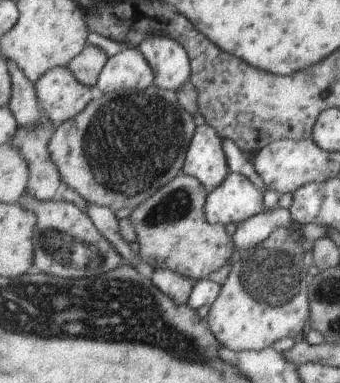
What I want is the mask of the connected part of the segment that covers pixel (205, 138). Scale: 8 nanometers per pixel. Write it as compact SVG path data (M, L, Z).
M203 123L195 127L181 173L200 180L212 192L229 174L217 131Z

